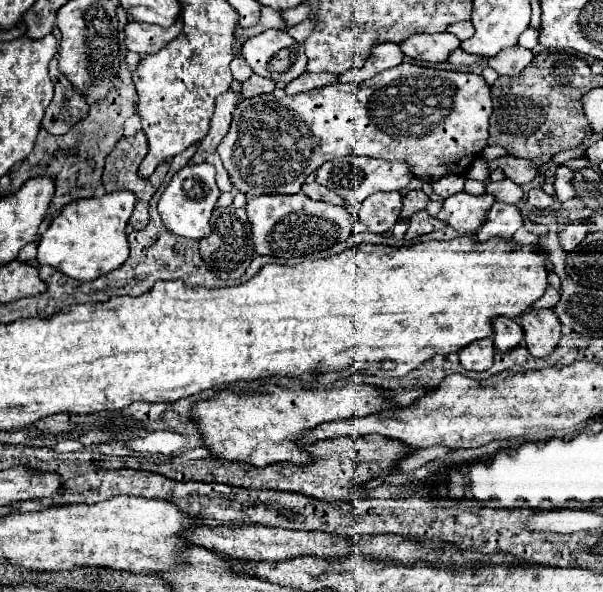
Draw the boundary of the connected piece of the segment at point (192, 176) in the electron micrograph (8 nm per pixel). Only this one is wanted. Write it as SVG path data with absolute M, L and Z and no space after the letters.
M210 163L200 165L186 165L180 169L168 187L164 189L160 201L158 201L158 213L164 221L164 225L186 239L204 239L210 235L210 215L220 197L220 189L216 185L216 171Z

